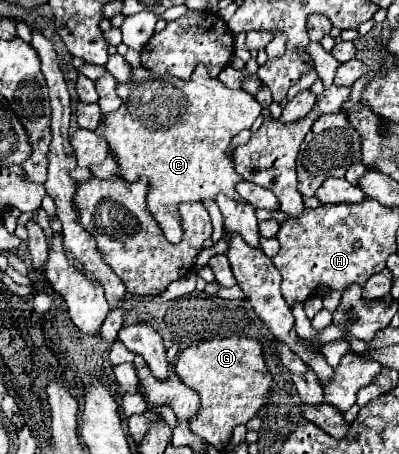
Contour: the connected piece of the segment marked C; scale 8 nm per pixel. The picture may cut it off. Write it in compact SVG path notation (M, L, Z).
M142 66L132 72L132 82L118 84L122 106L116 114L108 114L102 120L104 138L120 162L120 176L124 180L148 178L148 210L154 214L164 236L178 244L184 236L178 214L180 204L214 200L218 194L242 200L236 192L242 176L234 170L234 160L226 150L236 134L252 128L262 106L252 94L232 90L218 78L212 78L204 66L196 66L188 82L160 76Z

